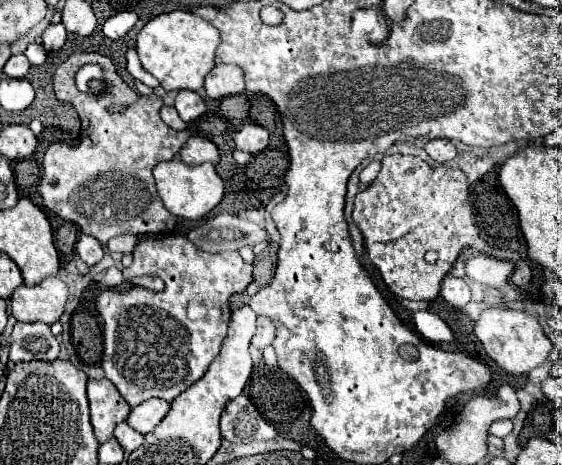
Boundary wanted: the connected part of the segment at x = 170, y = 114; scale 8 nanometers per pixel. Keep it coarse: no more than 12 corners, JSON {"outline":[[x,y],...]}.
{"outline":[[173,106],[161,108],[161,118],[173,130],[185,130],[187,124]]}

